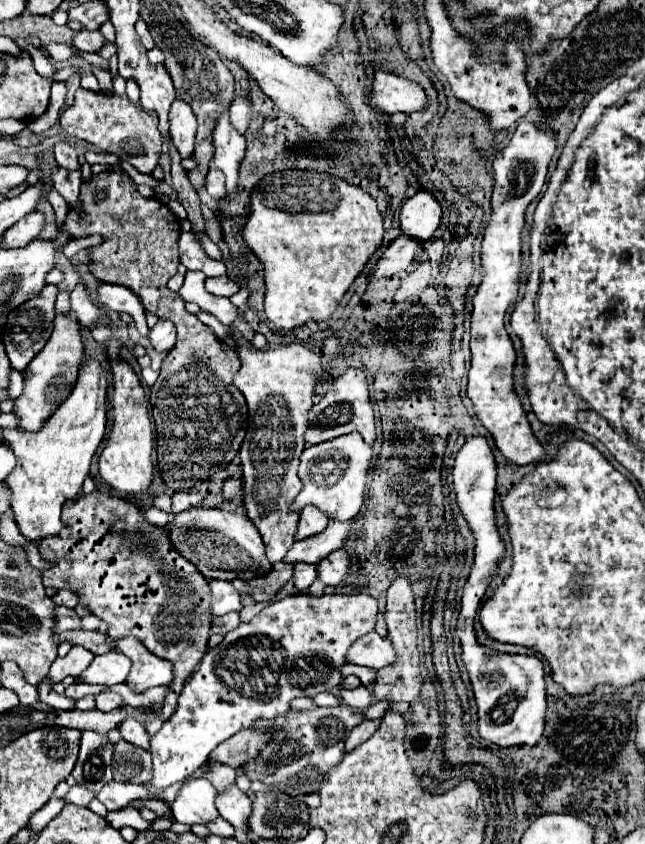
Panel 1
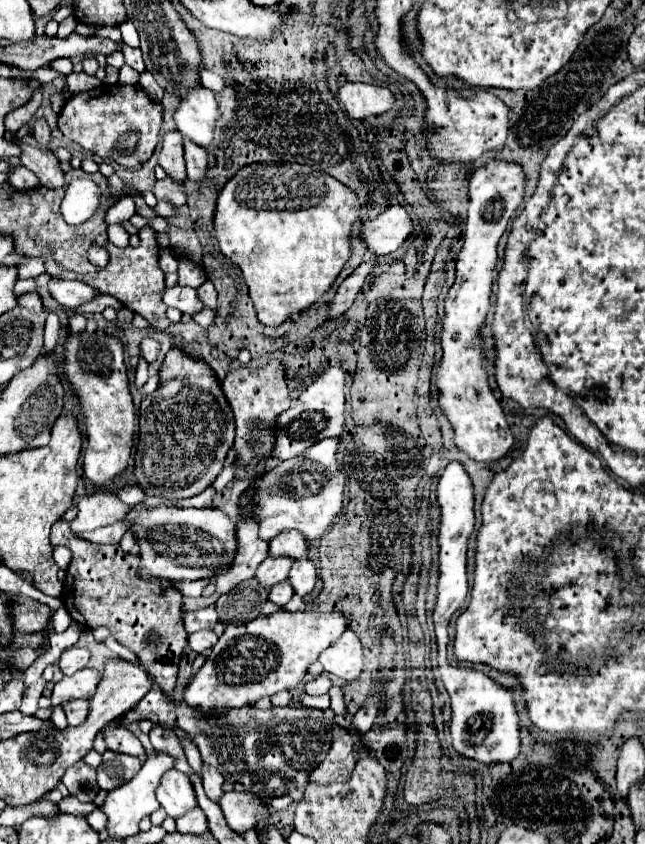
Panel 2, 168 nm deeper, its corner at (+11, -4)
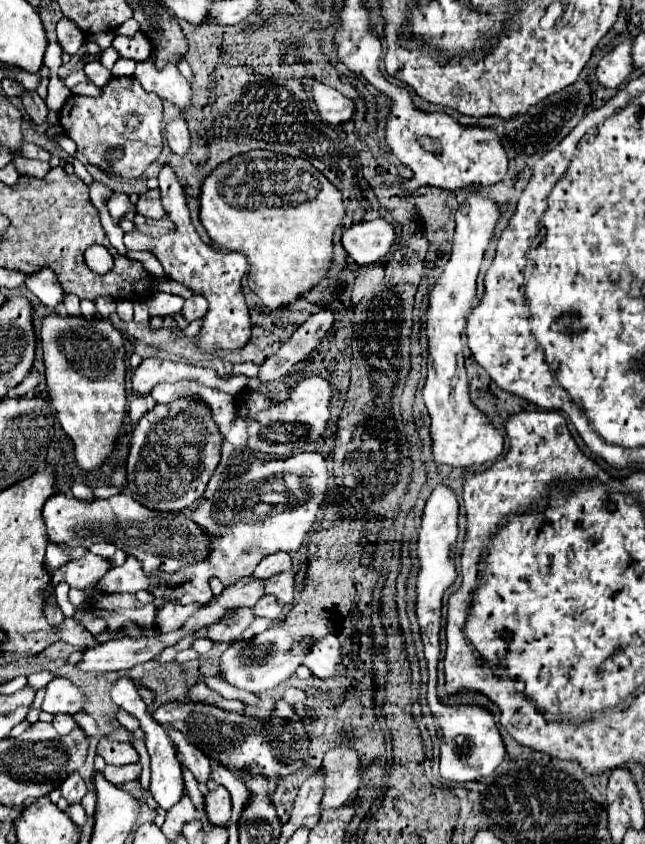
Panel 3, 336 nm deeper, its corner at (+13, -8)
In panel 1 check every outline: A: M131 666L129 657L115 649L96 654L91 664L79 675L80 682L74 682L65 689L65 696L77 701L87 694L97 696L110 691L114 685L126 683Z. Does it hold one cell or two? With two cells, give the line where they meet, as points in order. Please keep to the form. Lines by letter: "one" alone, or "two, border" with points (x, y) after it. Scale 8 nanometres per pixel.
A: two, border (80, 681), (94, 684), (104, 683), (110, 687)

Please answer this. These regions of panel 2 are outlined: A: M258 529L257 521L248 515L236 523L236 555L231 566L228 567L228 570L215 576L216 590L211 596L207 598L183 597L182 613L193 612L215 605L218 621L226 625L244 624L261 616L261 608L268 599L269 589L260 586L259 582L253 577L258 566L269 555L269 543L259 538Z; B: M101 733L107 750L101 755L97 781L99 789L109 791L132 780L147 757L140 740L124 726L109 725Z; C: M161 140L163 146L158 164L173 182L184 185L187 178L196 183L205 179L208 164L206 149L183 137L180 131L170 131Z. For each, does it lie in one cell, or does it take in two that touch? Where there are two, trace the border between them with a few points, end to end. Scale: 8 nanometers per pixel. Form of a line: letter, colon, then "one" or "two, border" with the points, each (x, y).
A: two, border (252, 578), (249, 577), (244, 581), (240, 581), (225, 593), (215, 605)
B: two, border (107, 750), (133, 755), (142, 761)
C: two, border (183, 137), (183, 160), (187, 177)

